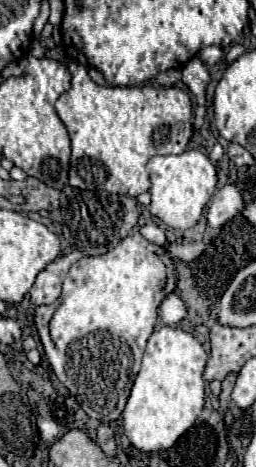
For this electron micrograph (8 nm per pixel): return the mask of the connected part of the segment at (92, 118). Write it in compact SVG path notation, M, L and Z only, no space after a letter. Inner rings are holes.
M71 62L69 72L73 76L71 88L61 94L55 102L55 110L71 136L71 166L69 166L69 184L81 190L105 190L113 194L127 194L137 198L139 194L149 190L149 174L147 162L159 154L181 154L191 138L191 118L193 106L187 92L177 86L171 88L155 88L151 84L145 86L101 86L95 84L87 72L87 66L79 62Z

